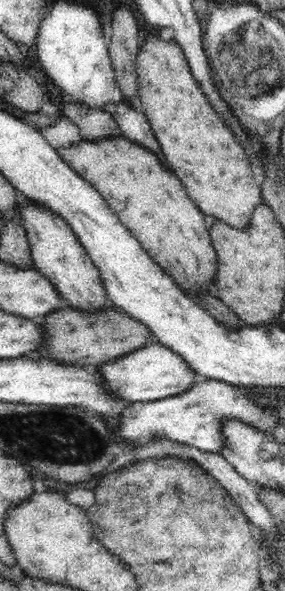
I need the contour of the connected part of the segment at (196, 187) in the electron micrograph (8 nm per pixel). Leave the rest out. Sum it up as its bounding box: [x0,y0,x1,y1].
[113,34,262,227]

